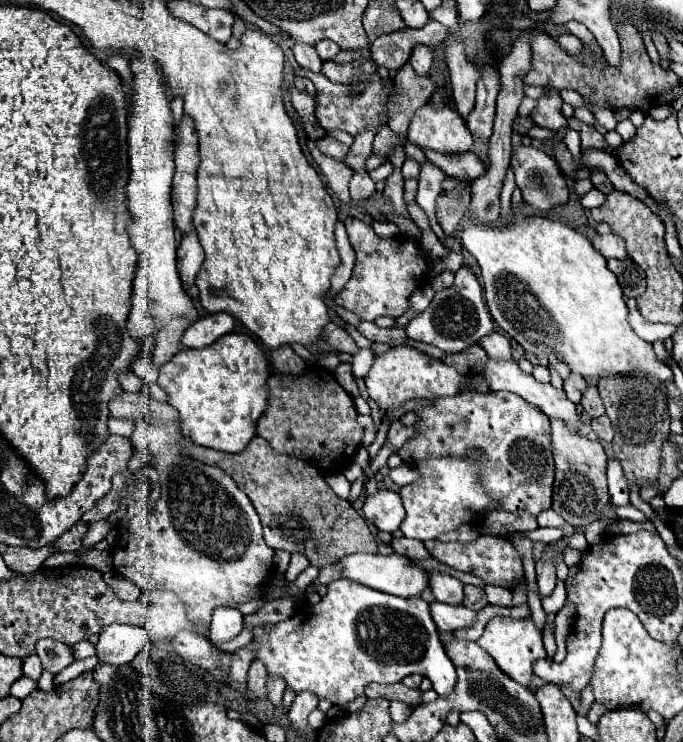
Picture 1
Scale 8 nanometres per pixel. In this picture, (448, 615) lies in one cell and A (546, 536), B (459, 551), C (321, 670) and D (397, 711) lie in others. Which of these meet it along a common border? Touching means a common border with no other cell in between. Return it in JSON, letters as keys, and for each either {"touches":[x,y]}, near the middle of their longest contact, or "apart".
{"A":"apart","B":"apart","C":{"touches":[433,619]},"D":"apart"}

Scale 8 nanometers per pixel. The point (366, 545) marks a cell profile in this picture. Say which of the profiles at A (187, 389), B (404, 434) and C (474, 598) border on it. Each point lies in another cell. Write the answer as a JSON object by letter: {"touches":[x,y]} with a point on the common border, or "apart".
{"A":{"touches":[218,450]},"B":"apart","C":"apart"}

